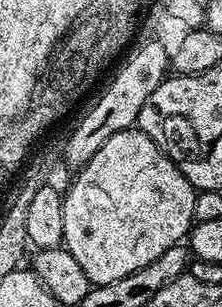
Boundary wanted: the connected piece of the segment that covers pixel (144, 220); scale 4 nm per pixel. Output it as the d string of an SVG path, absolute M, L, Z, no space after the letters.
M138 127L113 134L113 138L109 138L73 178L71 189L66 189L63 198L65 234L62 247L76 258L92 285L111 283L149 266L170 247L180 243L193 227L193 202L197 190Z

